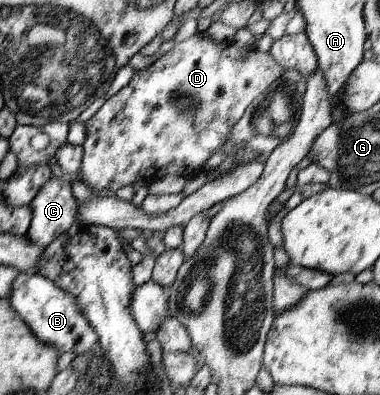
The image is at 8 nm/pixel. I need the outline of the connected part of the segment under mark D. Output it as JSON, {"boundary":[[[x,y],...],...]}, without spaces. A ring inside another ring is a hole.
{"boundary":[[[196,33],[184,40],[184,42],[176,42],[174,47],[166,52],[160,59],[152,63],[145,69],[135,72],[127,86],[124,86],[117,94],[108,98],[103,106],[85,122],[86,140],[83,143],[85,158],[81,164],[82,180],[92,190],[111,190],[115,193],[117,190],[125,186],[133,185],[134,182],[140,180],[149,181],[152,183],[155,180],[160,180],[163,176],[182,176],[185,179],[194,178],[202,171],[202,166],[206,164],[206,160],[212,154],[222,151],[222,146],[226,144],[228,132],[230,128],[242,118],[244,111],[256,96],[262,96],[278,78],[282,77],[285,69],[274,60],[270,52],[262,52],[261,49],[254,47],[243,47],[239,42],[224,41],[214,42],[206,33]]]}

